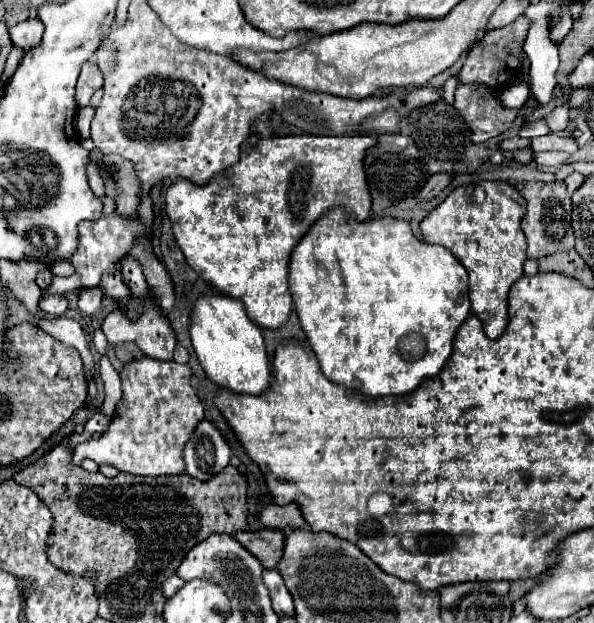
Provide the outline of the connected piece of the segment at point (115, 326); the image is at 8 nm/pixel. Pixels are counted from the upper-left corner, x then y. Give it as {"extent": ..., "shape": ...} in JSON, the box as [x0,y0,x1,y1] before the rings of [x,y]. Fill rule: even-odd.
{"extent":[102,304,176,360],"shape":[[[146,304],[144,314],[136,322],[130,322],[126,318],[126,312],[116,308],[106,316],[102,332],[114,346],[120,342],[134,342],[146,356],[152,356],[152,350],[160,350],[156,354],[160,360],[173,360],[176,334],[170,326],[168,316],[162,314],[162,310],[154,304]]]}

